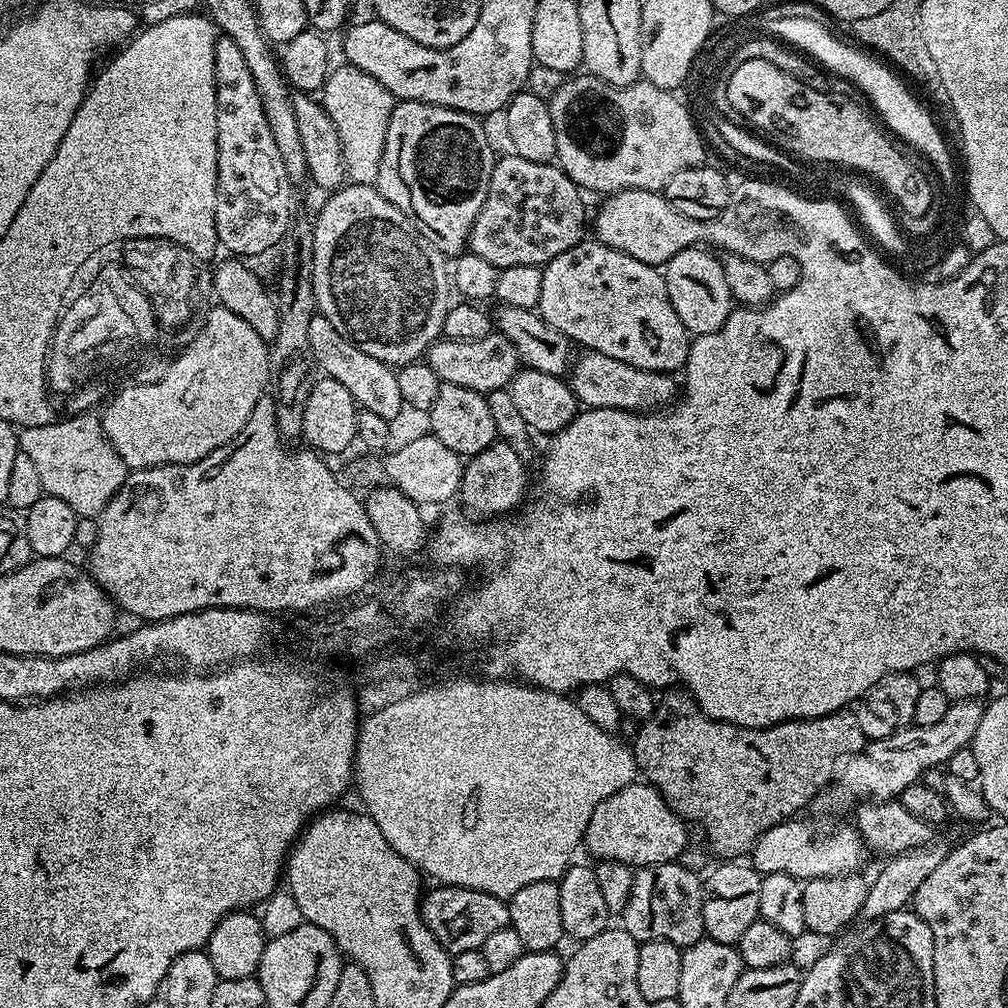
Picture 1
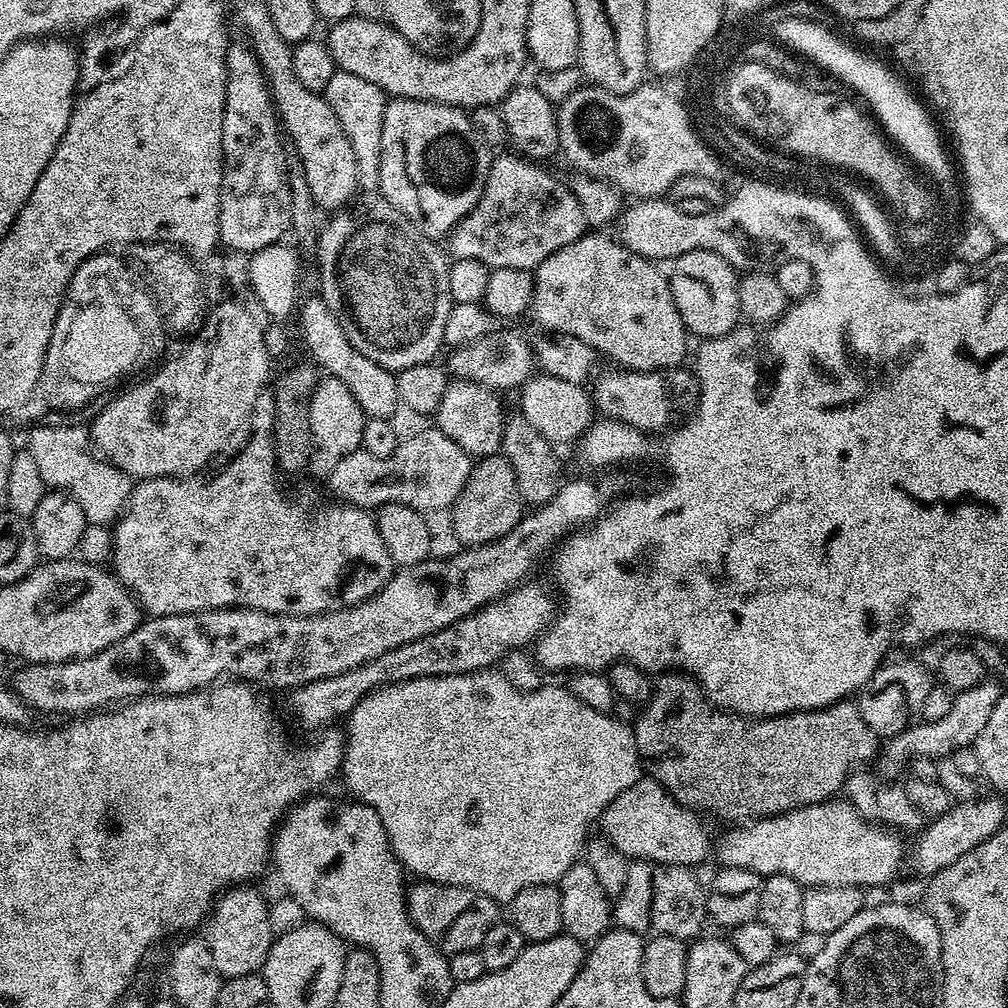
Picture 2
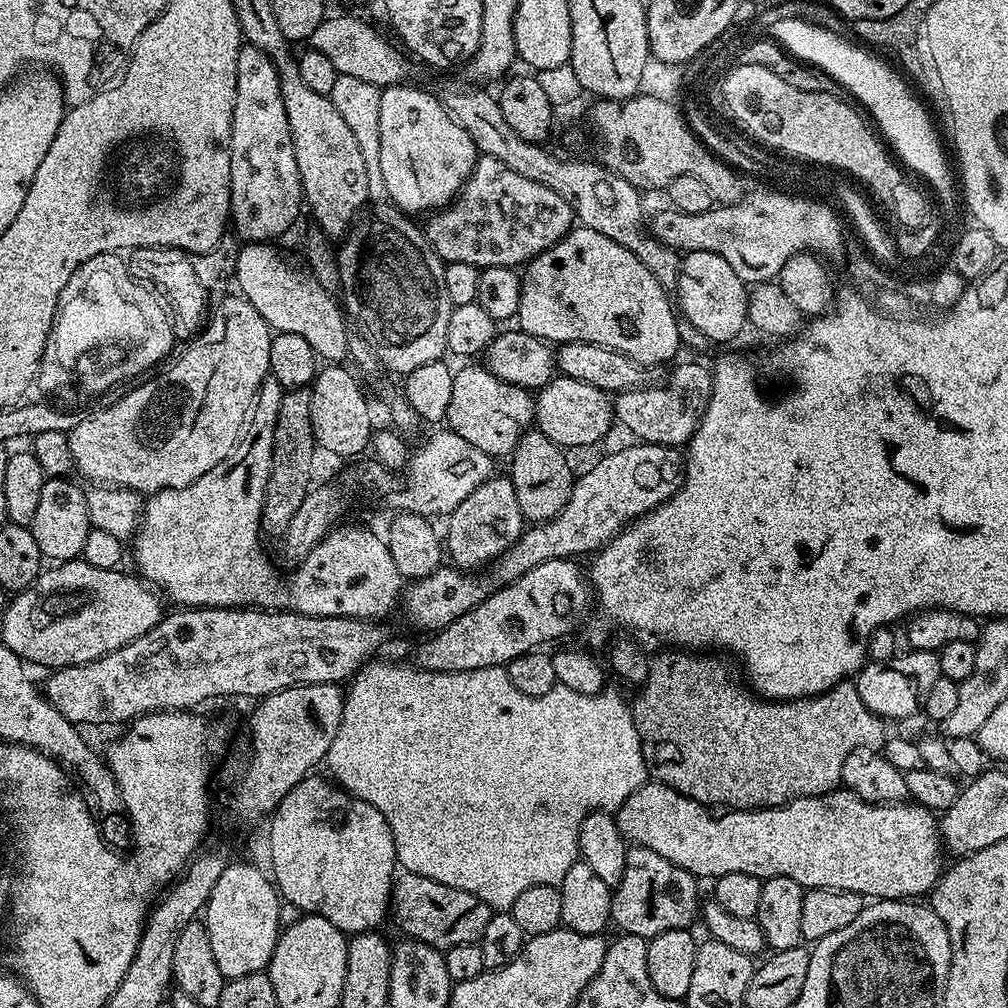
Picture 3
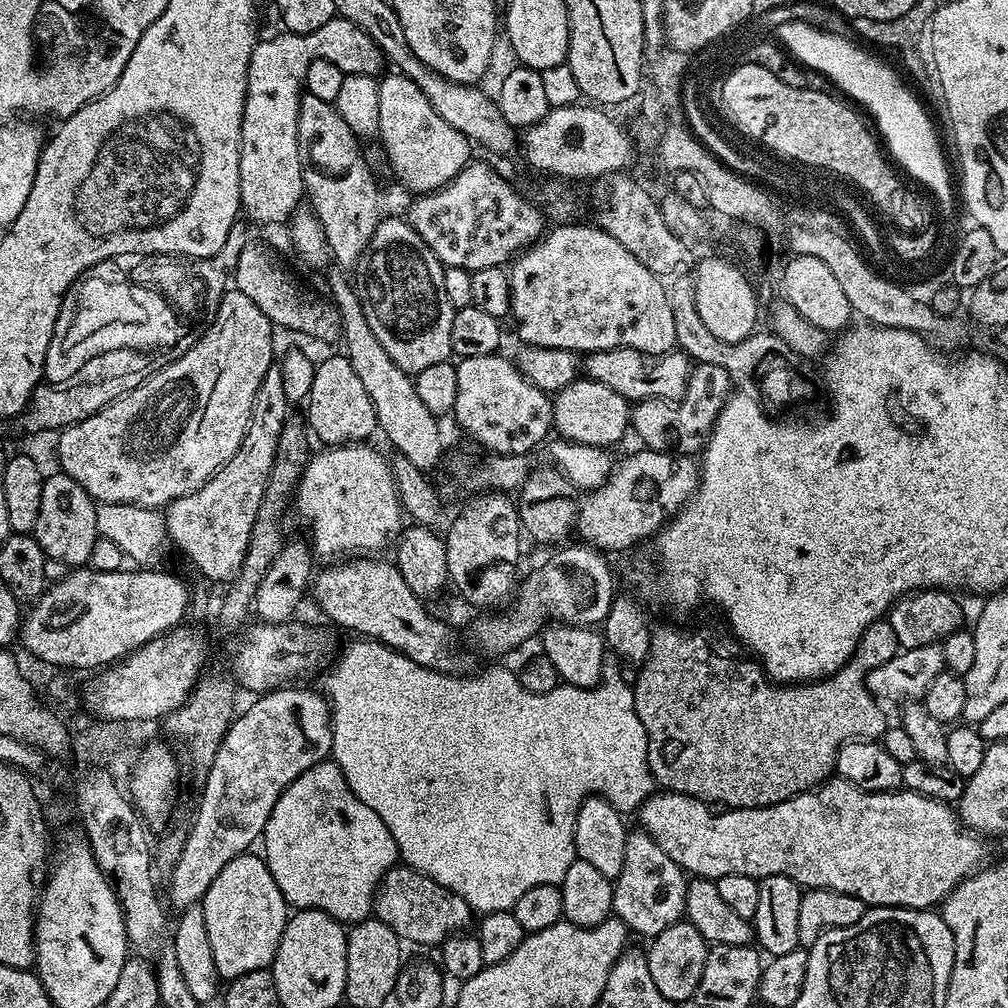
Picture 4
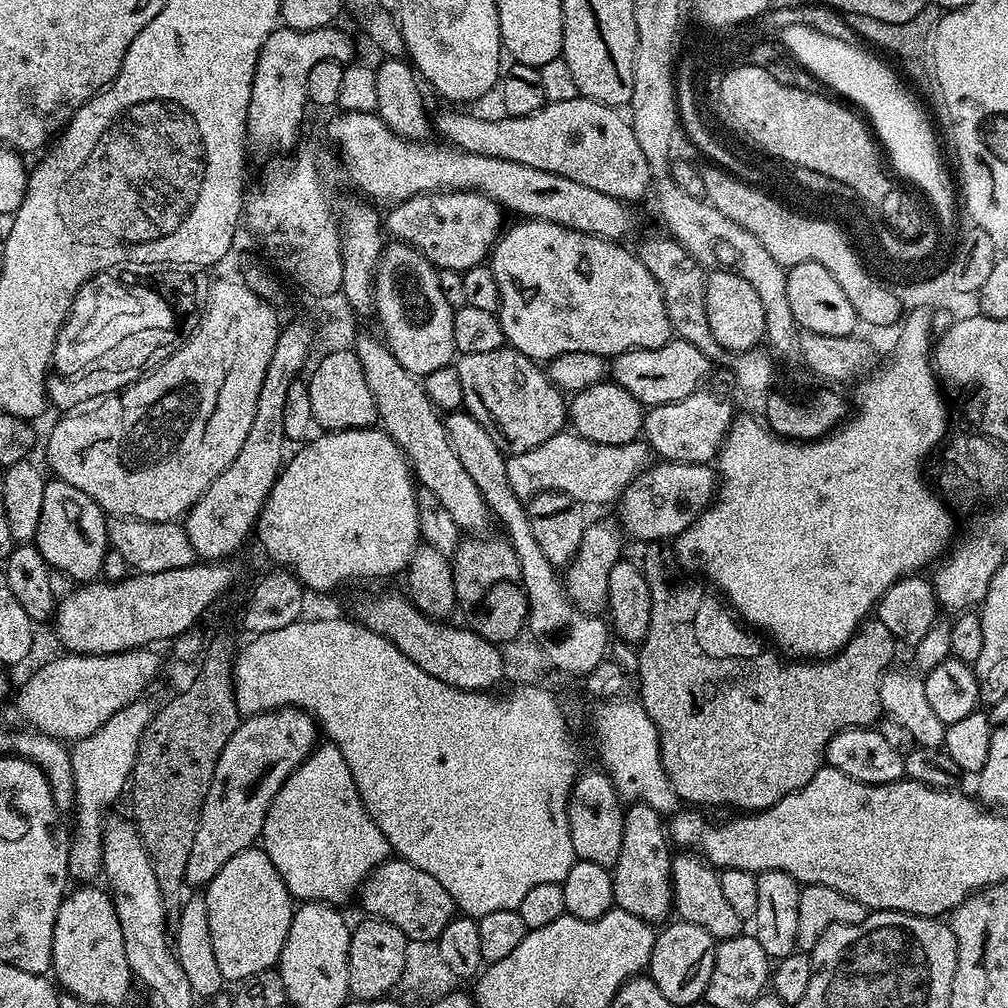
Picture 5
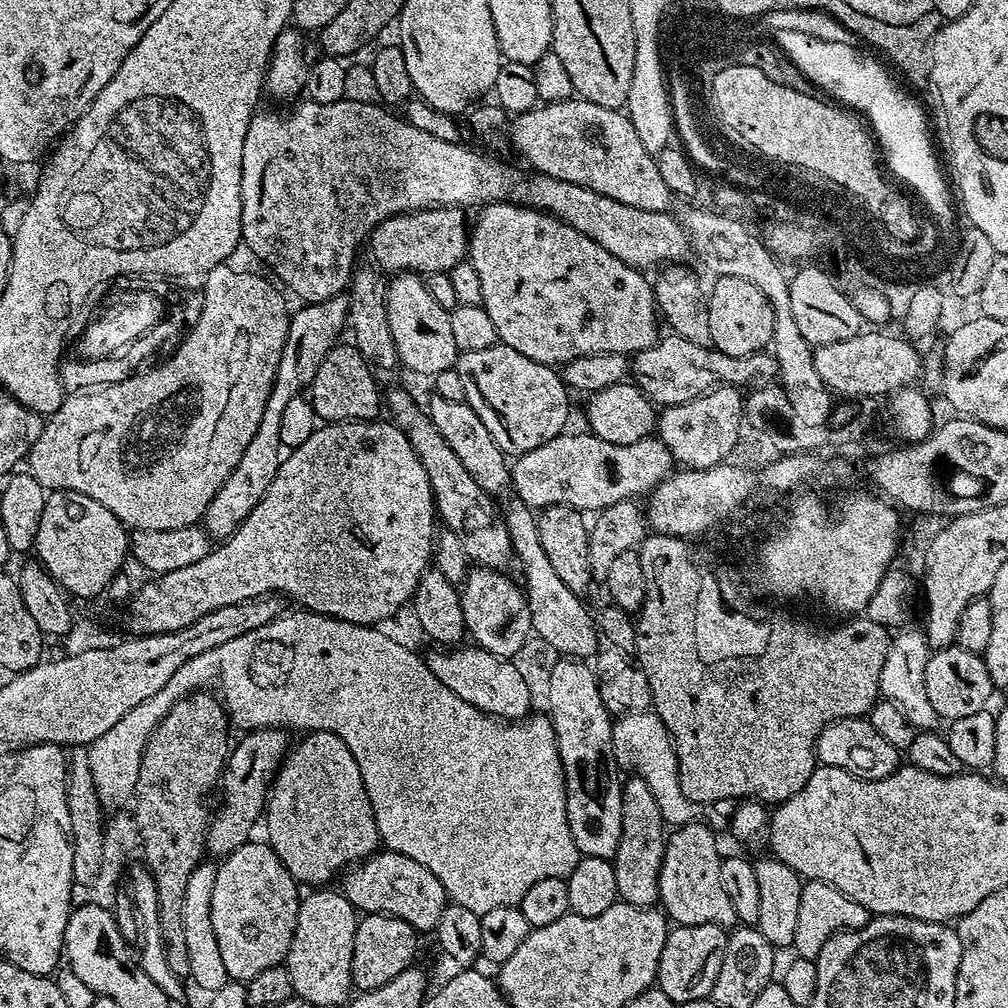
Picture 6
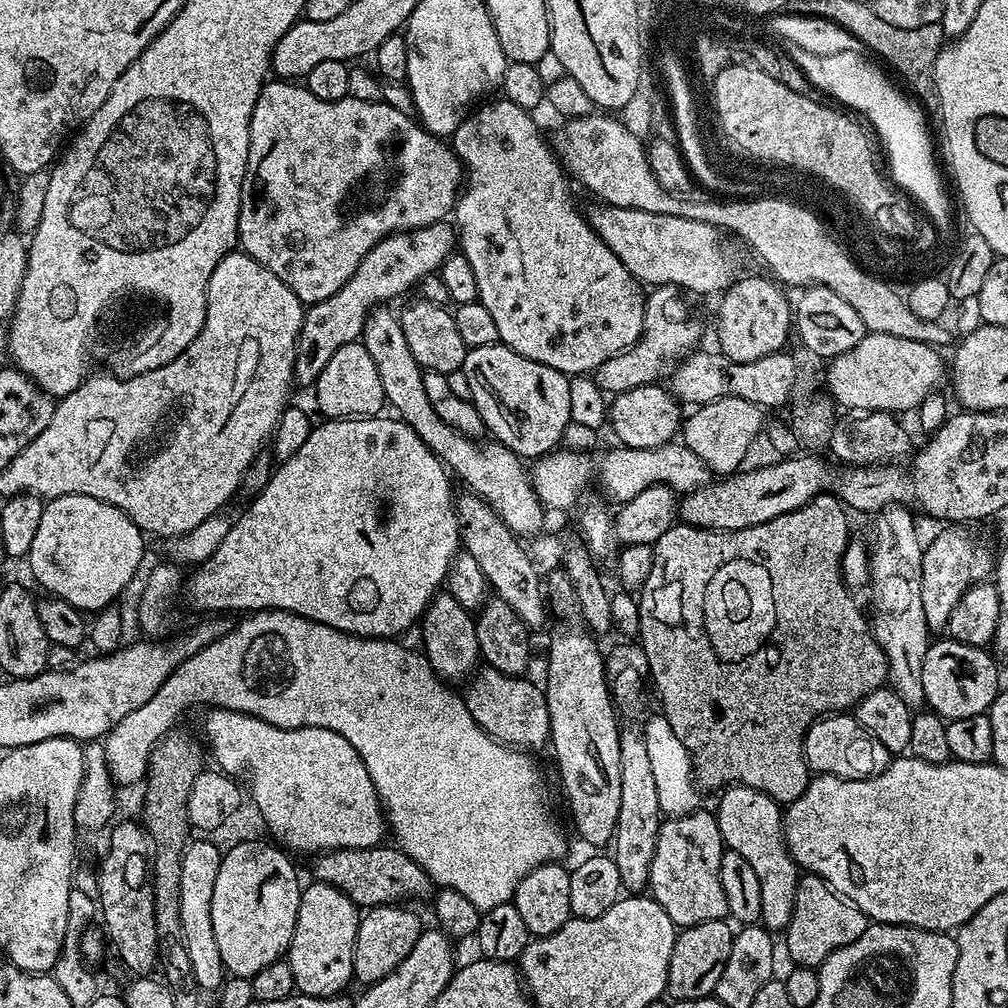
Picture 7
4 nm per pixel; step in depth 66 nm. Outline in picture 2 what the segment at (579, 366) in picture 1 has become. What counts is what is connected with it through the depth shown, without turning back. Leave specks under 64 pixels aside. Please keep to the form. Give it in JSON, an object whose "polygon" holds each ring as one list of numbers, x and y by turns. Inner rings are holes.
{"polygon":[[681,366,657,372,633,372,617,367,616,372,601,371,590,384,595,411,601,417,636,428,641,434,663,434,687,420,696,411,696,403,700,400,696,373,686,369]]}

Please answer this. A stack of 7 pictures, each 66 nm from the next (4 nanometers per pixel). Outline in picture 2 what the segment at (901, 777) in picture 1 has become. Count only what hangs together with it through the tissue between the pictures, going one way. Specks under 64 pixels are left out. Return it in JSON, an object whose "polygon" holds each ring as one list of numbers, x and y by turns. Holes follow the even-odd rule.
{"polygon":[[985,678,979,684,969,688,961,688,952,697,950,711,938,718,938,722,929,724,917,722,912,727,907,728,900,735,891,737,888,744,883,745,882,752,888,755,888,761,882,769,883,775,888,778,895,777,896,764,908,762,915,756,929,756,933,758,948,758,959,748,971,748,976,743,978,734,982,734,982,729,986,726,986,721,990,718,998,698,1002,694,1002,688,995,679]]}

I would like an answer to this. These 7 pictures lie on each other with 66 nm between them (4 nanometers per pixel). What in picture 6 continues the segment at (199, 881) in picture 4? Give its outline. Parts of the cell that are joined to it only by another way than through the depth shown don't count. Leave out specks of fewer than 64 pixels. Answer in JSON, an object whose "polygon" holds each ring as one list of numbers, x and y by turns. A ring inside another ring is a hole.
{"polygon":[[275,726,254,728,243,733,240,741,231,745,228,760,218,781,220,805,216,813,211,813,206,824,203,845,207,855,212,858,229,856,238,846,249,843,252,823,263,817,268,803,268,793,272,781,276,779,276,772,284,762,284,757,290,751,288,744,289,733,285,729]]}

